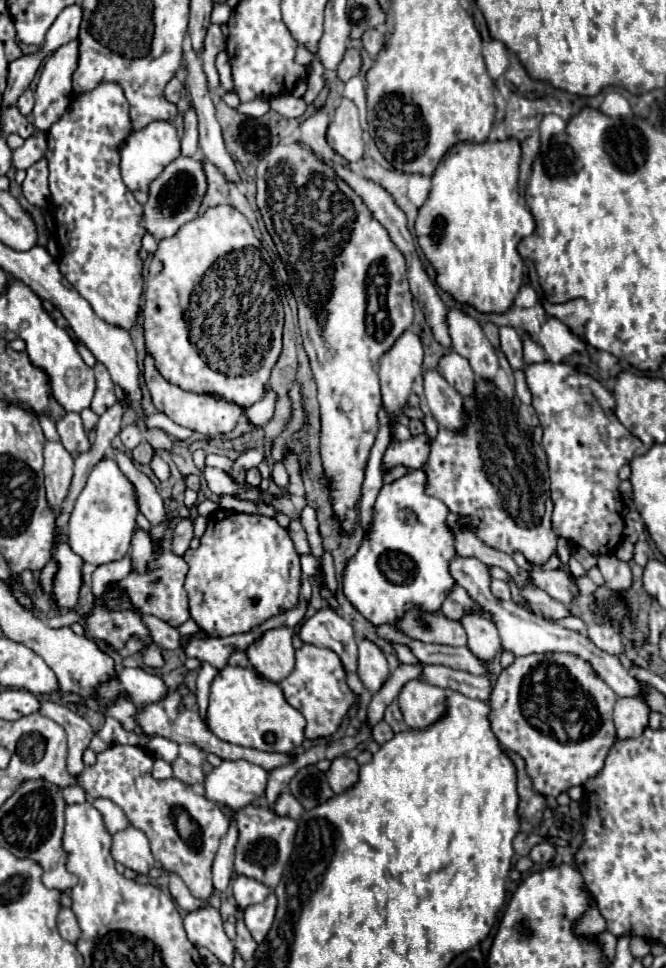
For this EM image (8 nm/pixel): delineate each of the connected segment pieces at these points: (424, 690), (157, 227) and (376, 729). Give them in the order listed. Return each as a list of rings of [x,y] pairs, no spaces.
[[[420,679],[408,681],[400,695],[398,705],[404,715],[404,721],[410,729],[428,729],[446,715],[446,691],[434,685],[428,685]]]
[[[176,157],[168,167],[148,185],[148,201],[142,205],[140,227],[144,227],[154,239],[172,237],[184,223],[192,221],[198,215],[198,207],[206,195],[208,181],[204,173],[204,163],[194,157]]]
[[[380,721],[380,723],[376,723],[374,727],[372,727],[372,739],[376,741],[376,743],[380,743],[380,745],[384,745],[388,739],[392,739],[394,737],[394,733],[392,733],[392,729],[390,729],[390,725],[386,723],[386,721]]]

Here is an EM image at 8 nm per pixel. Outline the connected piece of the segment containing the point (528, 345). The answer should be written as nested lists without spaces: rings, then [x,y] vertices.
[[[522,335],[522,343],[524,343],[524,361],[530,365],[530,363],[544,363],[548,357],[544,355],[544,349],[534,343],[530,339],[530,335]]]

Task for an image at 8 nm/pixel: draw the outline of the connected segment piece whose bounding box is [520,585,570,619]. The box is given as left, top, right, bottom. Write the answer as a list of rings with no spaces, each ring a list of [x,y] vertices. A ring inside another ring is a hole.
[[[528,585],[526,589],[520,589],[520,595],[524,599],[524,605],[530,609],[530,611],[536,611],[538,615],[544,615],[548,619],[562,619],[566,615],[570,615],[570,611],[566,609],[566,605],[554,601],[548,593],[544,593],[542,589],[538,587],[532,587]]]

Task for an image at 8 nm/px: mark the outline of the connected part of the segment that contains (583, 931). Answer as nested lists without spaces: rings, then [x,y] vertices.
[[[590,899],[590,907],[588,911],[584,911],[584,915],[574,923],[574,933],[578,937],[596,937],[606,929],[604,925],[604,917],[598,911],[598,905],[594,899]]]

